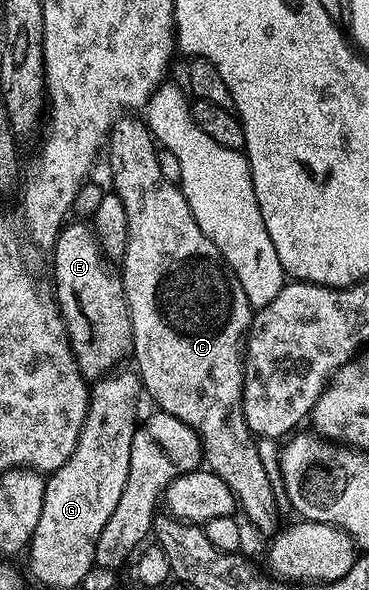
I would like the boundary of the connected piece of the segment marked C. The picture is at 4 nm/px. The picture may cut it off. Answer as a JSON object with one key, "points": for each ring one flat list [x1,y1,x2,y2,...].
{"points":[[121,117,113,125,107,140,112,194,123,201,127,209,127,245,125,258,119,263,119,278,125,290,125,300,131,313,133,326,132,358,137,358,135,370,146,396,157,402,156,406,171,417,191,428,199,440,203,463,231,489,240,510,250,523,266,537,278,532,277,499,273,496,273,483,269,471,261,460,258,440,251,434,241,408,245,384,243,340,248,336,253,321,254,308,243,293,243,285,230,271,219,249,205,236,174,180,163,177,158,144,144,122,137,117]]}

